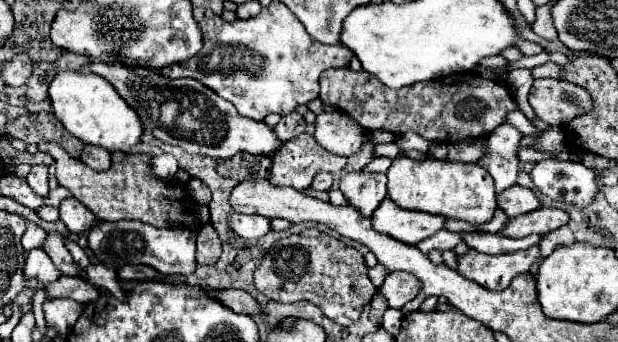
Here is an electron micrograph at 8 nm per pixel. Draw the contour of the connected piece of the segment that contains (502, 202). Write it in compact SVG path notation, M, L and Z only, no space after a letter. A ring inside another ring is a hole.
M510 186L504 192L498 194L498 208L508 216L508 218L516 218L522 216L526 212L532 212L536 208L540 208L538 198L534 196L532 190L522 188L522 186Z

